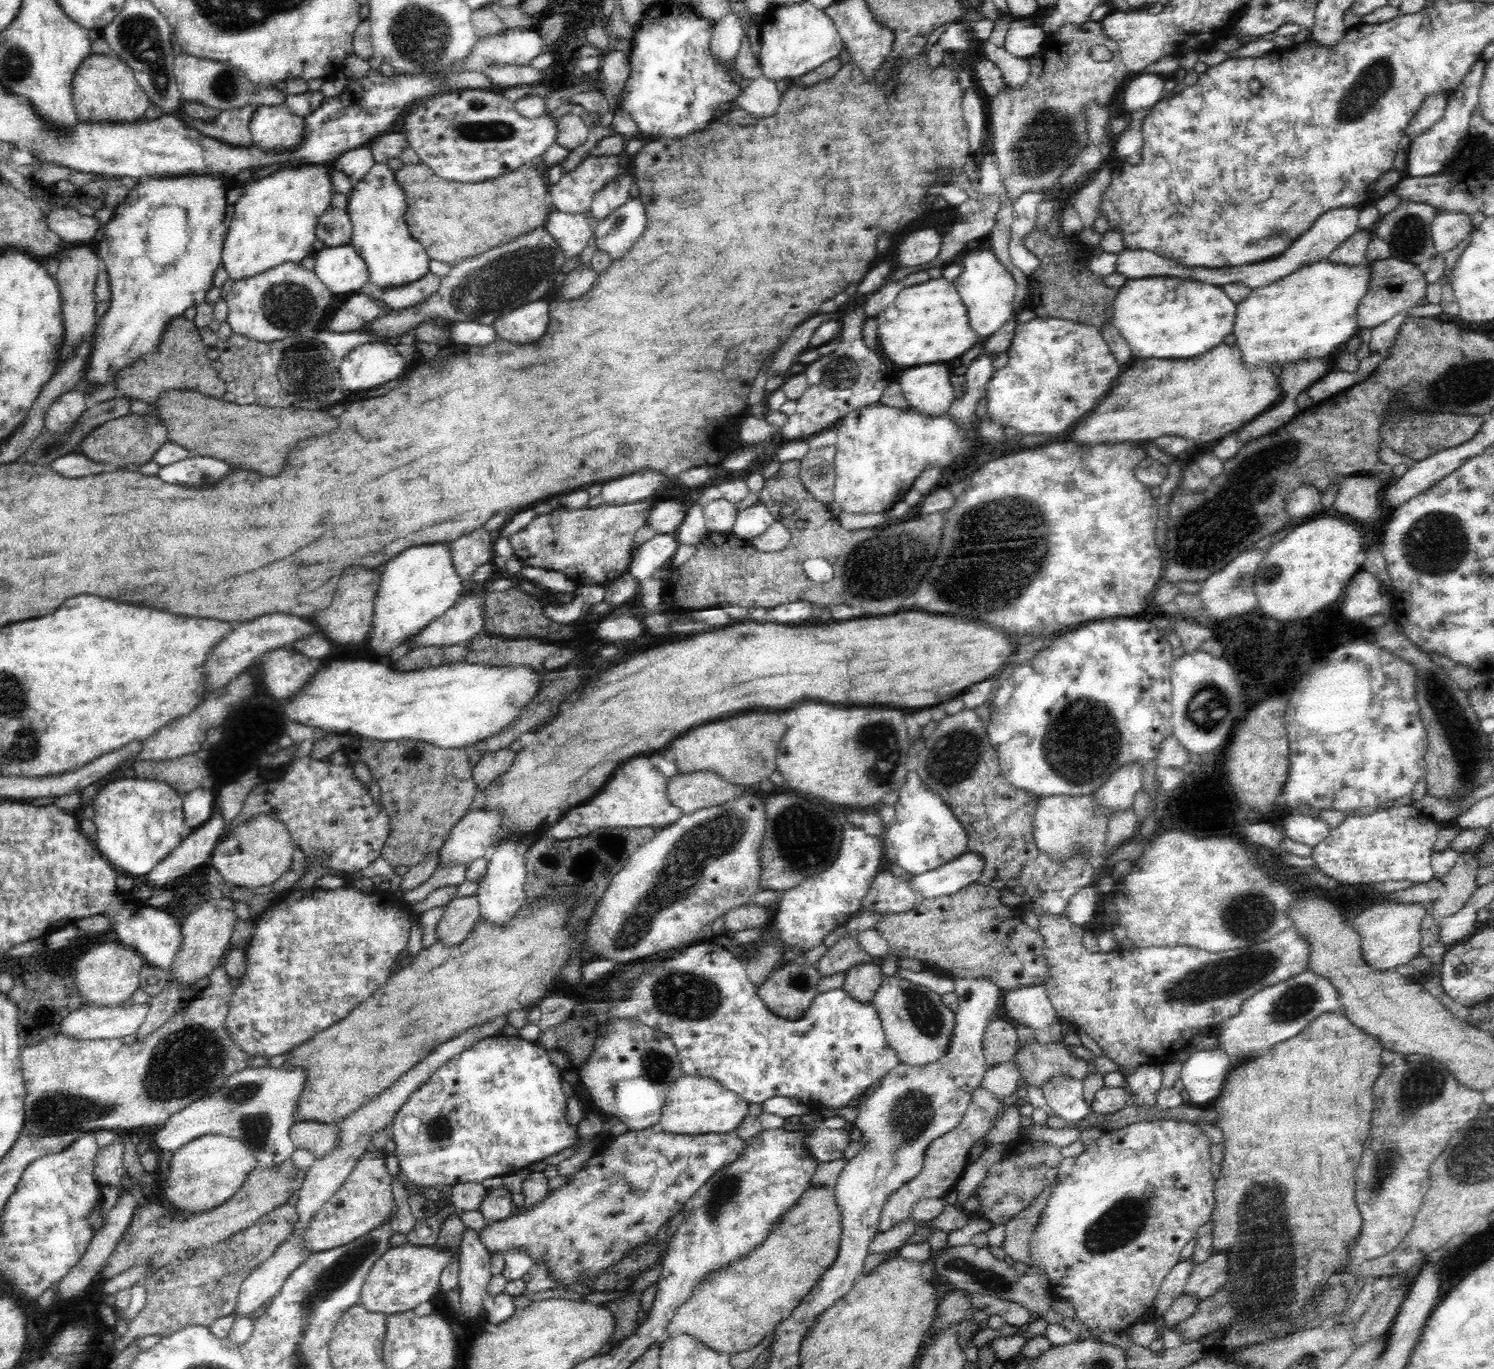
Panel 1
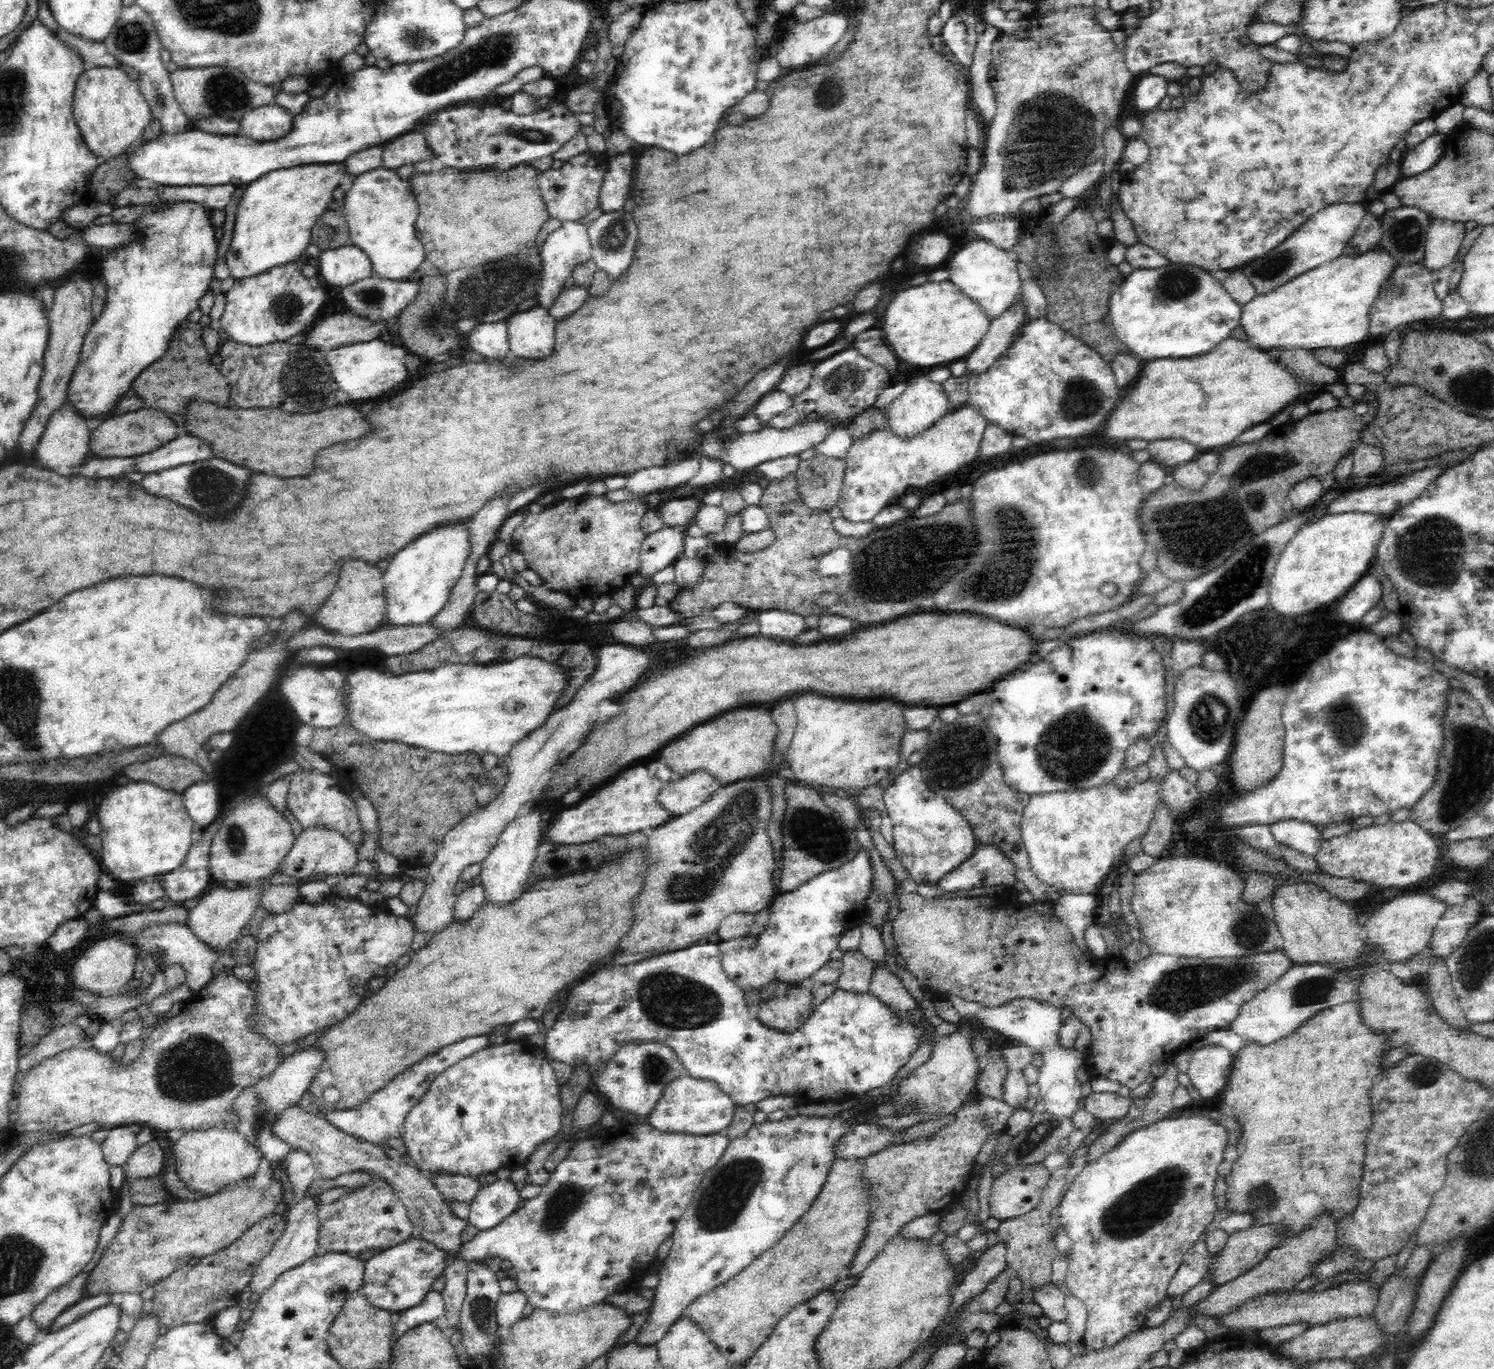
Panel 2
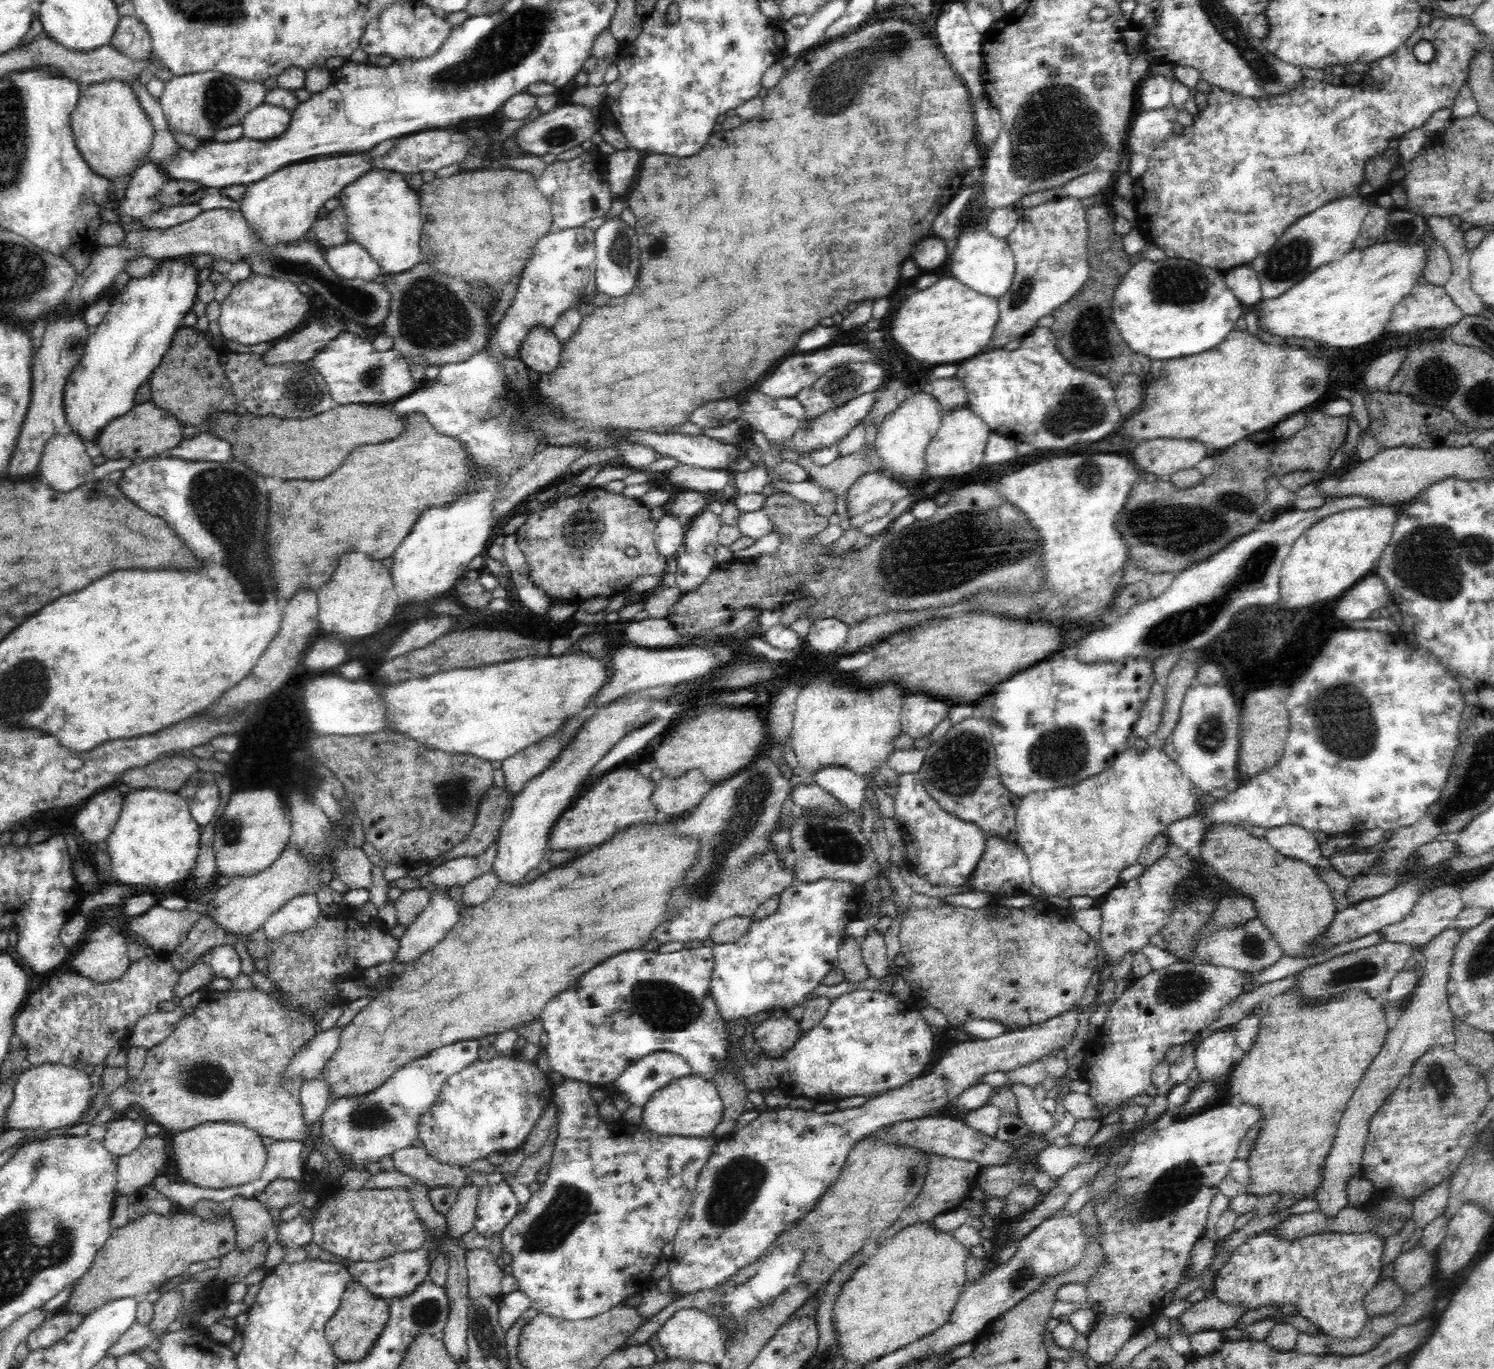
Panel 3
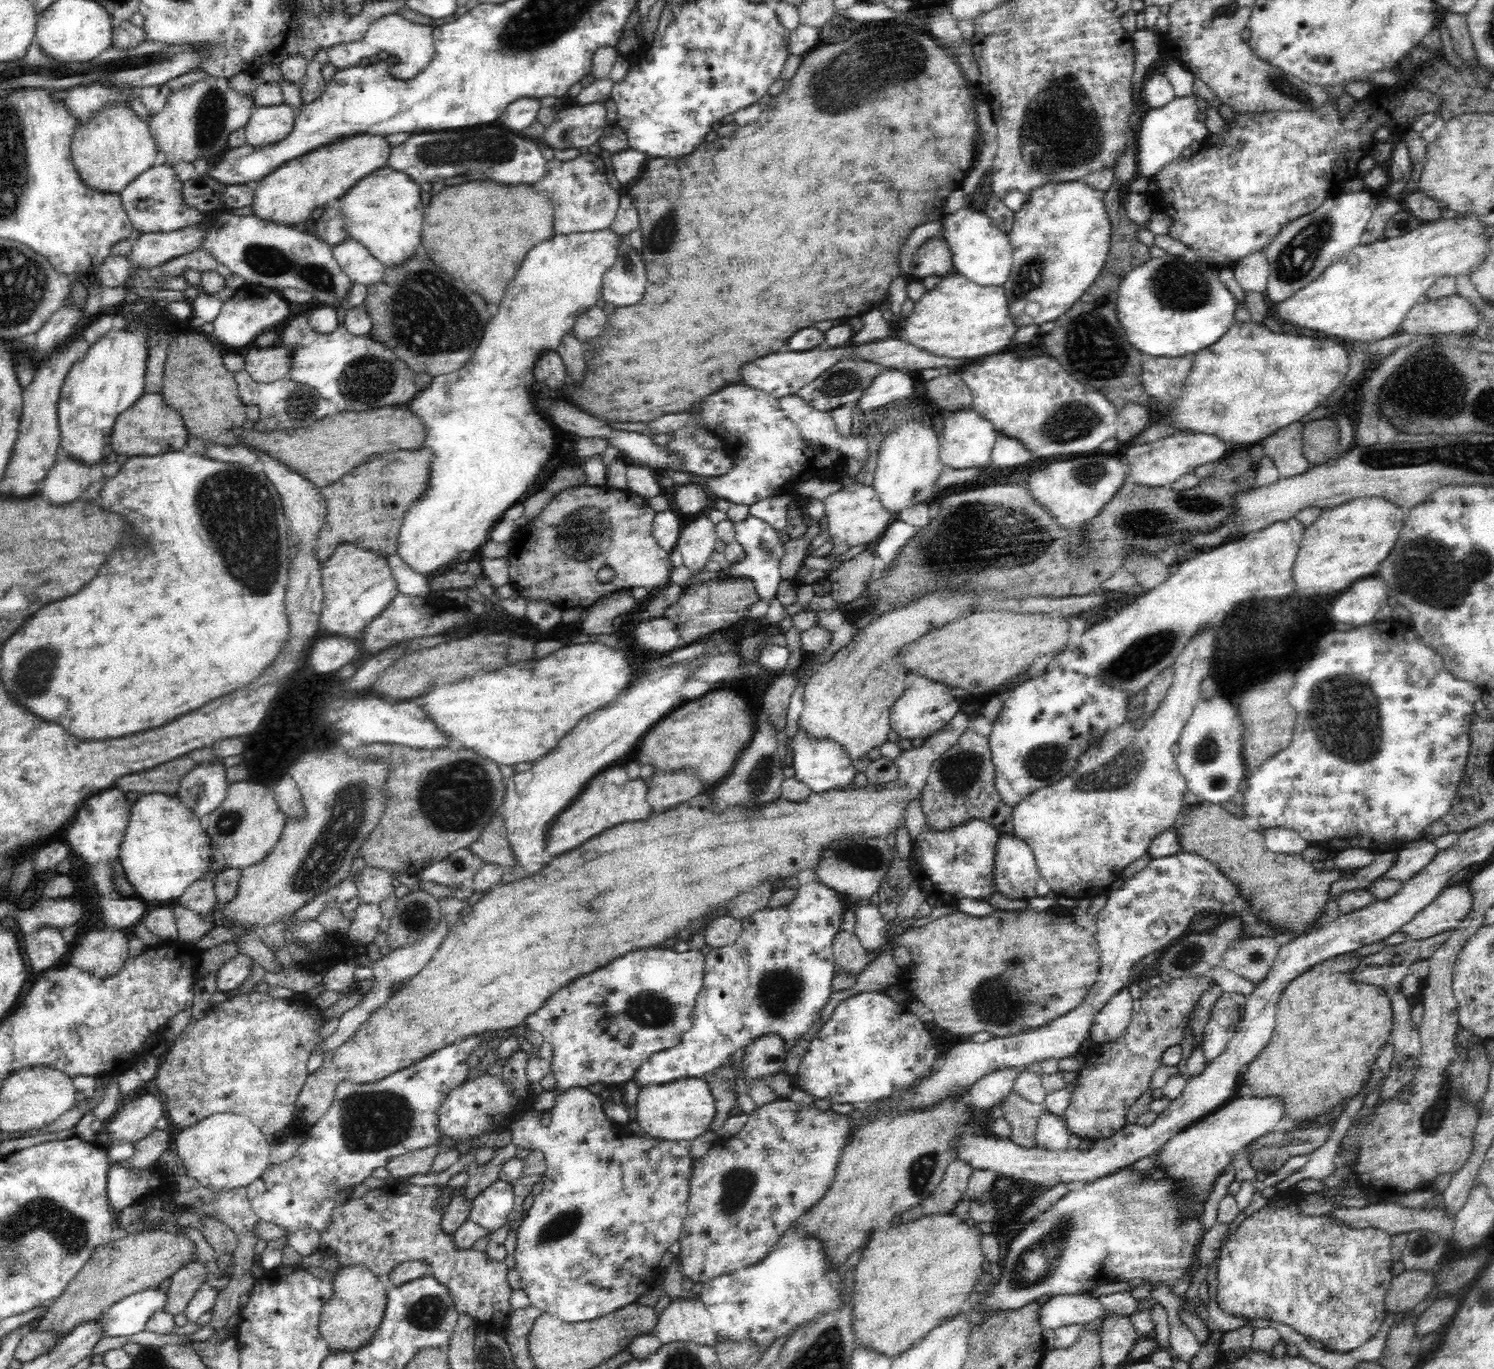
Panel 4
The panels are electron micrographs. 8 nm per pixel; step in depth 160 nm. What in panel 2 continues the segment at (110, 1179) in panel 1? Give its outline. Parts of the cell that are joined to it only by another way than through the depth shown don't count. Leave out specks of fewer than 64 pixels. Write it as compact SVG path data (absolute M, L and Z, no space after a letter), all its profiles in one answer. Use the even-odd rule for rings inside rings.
M130 1125L110 1129L101 1143L106 1163L112 1166L123 1166L128 1157L136 1150L136 1134Z

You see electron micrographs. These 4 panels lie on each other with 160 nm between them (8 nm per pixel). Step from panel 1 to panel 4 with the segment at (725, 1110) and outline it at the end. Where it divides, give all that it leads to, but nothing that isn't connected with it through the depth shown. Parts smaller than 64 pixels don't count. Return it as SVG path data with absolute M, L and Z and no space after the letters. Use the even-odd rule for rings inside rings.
M682 1077L666 1084L640 1087L635 1105L637 1122L646 1136L690 1143L710 1130L716 1114L715 1102L710 1085L704 1078Z

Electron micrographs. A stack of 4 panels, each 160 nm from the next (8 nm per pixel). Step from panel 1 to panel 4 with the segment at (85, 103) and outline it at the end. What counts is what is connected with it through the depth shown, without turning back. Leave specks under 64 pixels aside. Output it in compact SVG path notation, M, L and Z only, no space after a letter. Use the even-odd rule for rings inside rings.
M122 101L109 102L74 130L72 163L84 184L100 192L121 193L134 178L159 162L159 150L144 121Z

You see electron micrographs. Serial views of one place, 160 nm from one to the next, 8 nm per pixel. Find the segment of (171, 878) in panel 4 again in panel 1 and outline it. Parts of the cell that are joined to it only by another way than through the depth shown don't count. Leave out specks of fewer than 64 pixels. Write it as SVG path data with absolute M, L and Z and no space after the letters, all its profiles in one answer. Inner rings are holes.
M123 777L104 786L91 804L95 809L96 848L120 875L147 875L189 831L184 822L183 798L165 782Z

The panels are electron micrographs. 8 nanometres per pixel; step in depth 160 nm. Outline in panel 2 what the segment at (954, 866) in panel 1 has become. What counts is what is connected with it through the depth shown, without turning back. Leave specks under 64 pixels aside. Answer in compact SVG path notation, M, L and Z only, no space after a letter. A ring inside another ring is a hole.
M977 845L976 850L958 868L937 880L936 887L951 895L956 891L970 891L980 886L1002 886L1006 894L1013 891L1016 875L1012 863L996 846Z

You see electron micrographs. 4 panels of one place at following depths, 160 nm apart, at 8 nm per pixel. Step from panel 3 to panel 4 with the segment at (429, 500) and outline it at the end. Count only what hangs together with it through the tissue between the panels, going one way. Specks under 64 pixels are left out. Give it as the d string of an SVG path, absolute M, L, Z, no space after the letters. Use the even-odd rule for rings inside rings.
M428 448L420 452L390 452L370 458L336 484L320 488L328 504L328 520L316 540L316 556L320 562L326 562L342 542L356 544L384 557L397 552L402 518L426 490L430 460L432 452Z

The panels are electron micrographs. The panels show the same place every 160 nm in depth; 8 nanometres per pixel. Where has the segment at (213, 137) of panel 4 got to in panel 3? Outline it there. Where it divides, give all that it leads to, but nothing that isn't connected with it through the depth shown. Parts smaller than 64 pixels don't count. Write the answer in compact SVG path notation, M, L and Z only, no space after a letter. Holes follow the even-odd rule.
M209 71L174 76L165 83L160 105L171 130L196 136L199 141L212 140L220 128L242 124L252 109L265 104L267 90L263 83L240 80L236 76Z

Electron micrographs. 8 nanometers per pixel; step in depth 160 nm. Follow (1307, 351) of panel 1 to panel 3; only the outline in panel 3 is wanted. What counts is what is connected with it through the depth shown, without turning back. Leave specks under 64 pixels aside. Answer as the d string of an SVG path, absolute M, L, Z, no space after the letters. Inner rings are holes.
M1426 235L1417 243L1402 243L1384 240L1372 246L1349 250L1338 261L1332 261L1320 266L1314 272L1288 288L1280 296L1270 300L1263 299L1256 307L1256 314L1260 324L1272 330L1278 336L1296 336L1296 338L1312 338L1324 345L1338 348L1357 347L1373 340L1377 340L1386 332L1384 326L1392 316L1392 308L1412 292L1413 285L1418 280L1423 280L1424 264L1428 250L1432 248L1432 237Z

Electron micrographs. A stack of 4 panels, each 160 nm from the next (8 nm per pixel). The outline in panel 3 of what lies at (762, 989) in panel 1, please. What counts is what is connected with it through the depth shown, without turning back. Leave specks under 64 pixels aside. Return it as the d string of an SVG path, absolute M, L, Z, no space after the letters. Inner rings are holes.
M768 1018L751 1033L768 1057L780 1057L781 1054L788 1053L801 1036L798 1022L794 1018Z

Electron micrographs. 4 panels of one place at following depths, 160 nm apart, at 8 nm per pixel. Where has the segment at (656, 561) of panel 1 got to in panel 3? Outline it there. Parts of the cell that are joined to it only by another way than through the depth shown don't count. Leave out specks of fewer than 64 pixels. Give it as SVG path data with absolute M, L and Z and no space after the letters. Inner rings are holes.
M668 511L655 528L655 548L666 558L674 558L684 546L687 526L682 525Z

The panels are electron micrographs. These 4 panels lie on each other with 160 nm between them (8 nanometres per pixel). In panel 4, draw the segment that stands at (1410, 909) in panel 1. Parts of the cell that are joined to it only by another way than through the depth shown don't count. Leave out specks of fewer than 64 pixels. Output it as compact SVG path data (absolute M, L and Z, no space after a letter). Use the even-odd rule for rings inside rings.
M1452 885L1442 892L1426 908L1420 909L1410 922L1400 928L1407 938L1424 940L1444 931L1454 931L1462 918L1472 910L1474 895L1468 885Z

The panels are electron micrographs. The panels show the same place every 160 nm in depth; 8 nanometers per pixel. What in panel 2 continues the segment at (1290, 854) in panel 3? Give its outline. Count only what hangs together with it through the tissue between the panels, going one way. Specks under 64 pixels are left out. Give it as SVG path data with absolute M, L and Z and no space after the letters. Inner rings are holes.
M1278 820L1269 825L1272 836L1278 844L1313 857L1324 840L1316 825L1301 820Z

